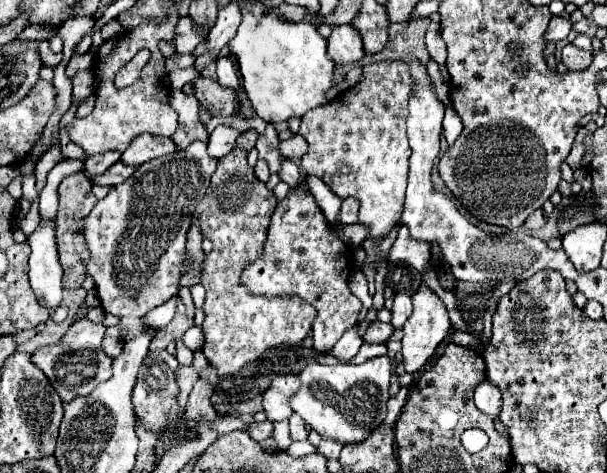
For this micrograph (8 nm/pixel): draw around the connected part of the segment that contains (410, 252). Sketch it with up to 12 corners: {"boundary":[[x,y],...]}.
{"boundary":[[406,225],[388,253],[390,263],[408,263],[424,273],[430,245],[414,241]]}

